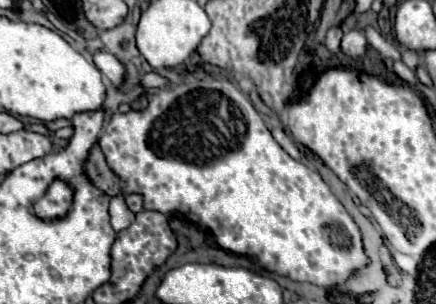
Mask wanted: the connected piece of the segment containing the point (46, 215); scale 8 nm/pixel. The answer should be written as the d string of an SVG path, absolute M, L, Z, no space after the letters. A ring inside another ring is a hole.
M54 179L48 185L48 191L32 203L32 211L38 219L44 221L62 219L72 209L72 199L74 199L72 185L64 183L64 179Z

